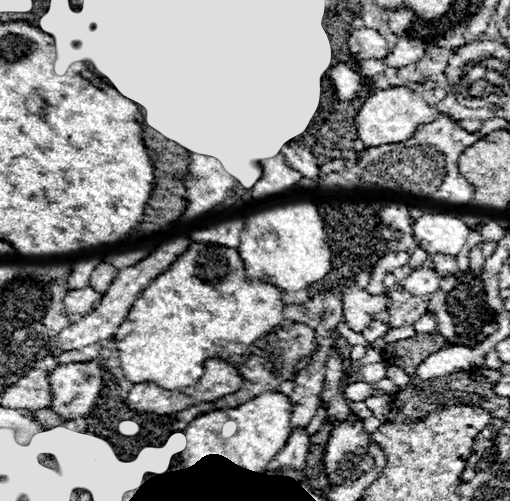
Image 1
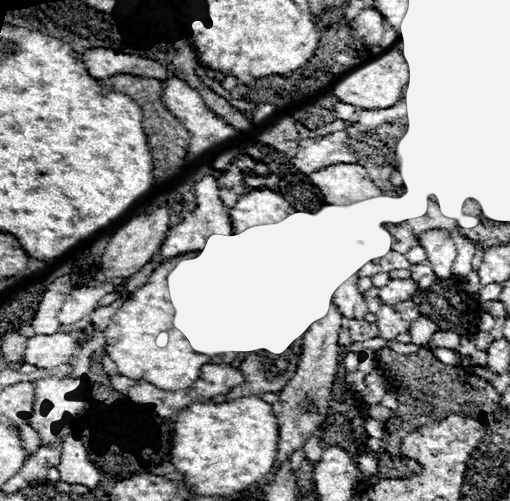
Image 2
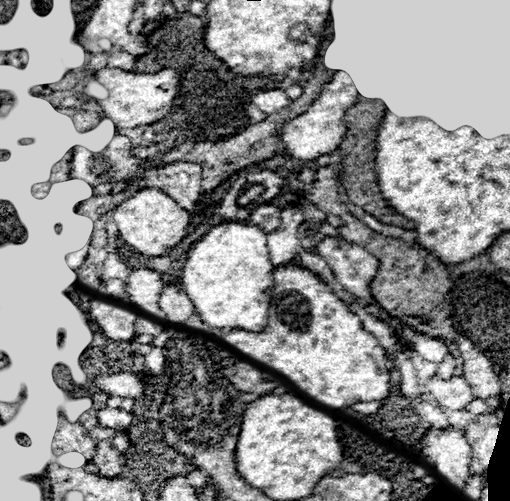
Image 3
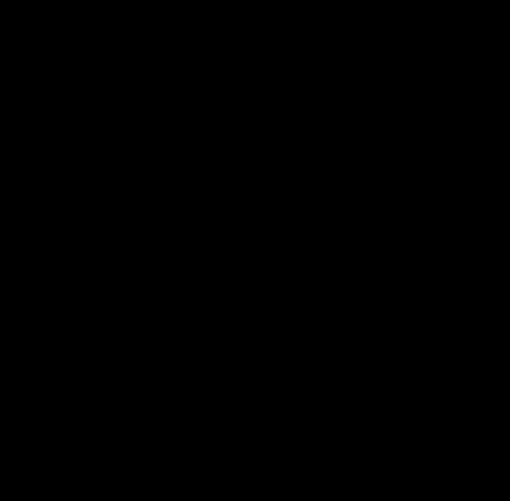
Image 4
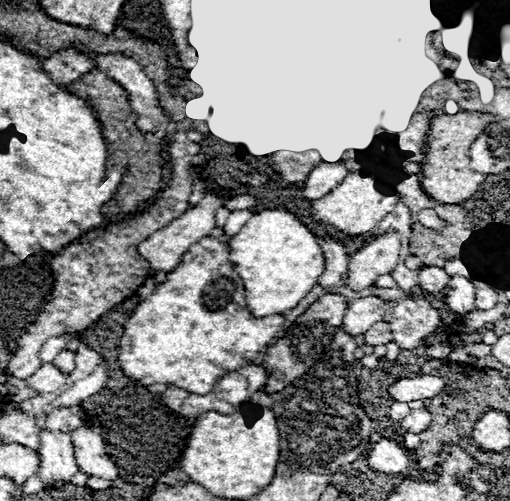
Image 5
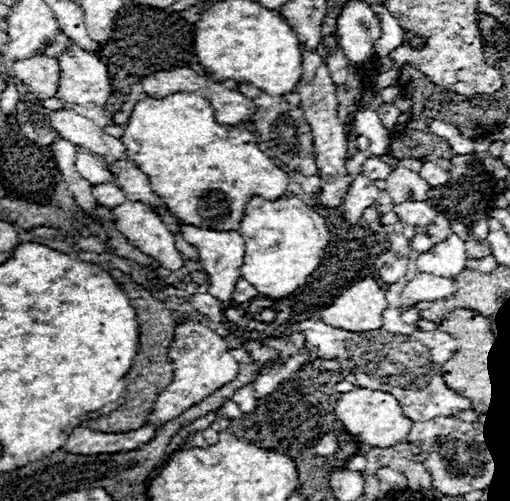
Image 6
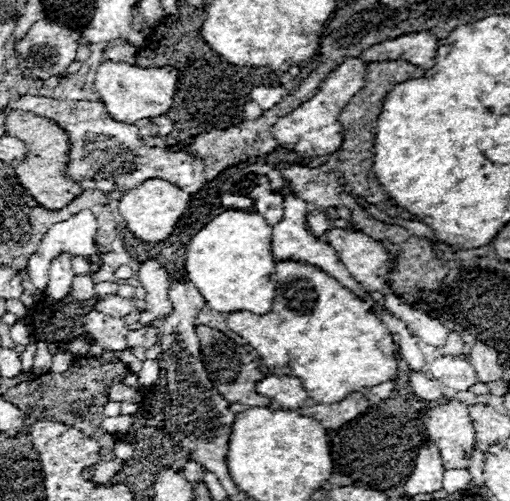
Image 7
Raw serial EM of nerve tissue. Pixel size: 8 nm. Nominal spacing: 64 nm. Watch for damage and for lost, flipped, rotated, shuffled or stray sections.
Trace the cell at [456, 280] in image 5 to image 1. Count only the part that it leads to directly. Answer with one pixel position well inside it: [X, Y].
[444, 234]

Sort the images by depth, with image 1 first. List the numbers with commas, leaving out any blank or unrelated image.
1, 6, 2, 7, 3, 5

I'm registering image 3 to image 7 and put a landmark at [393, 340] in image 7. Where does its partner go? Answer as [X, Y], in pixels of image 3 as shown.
[385, 354]

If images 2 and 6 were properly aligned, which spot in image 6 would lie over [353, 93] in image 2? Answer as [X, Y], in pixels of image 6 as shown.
[350, 402]

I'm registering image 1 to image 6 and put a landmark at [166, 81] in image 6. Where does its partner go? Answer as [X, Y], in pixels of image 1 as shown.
[154, 398]

